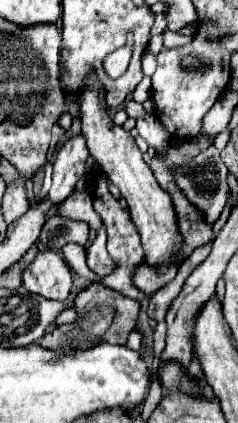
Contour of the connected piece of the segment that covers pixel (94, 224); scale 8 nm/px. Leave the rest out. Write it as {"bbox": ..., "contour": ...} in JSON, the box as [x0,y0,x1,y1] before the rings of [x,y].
{"bbox":[57,190,103,232],"contour":[[[75,190],[67,200],[57,204],[57,216],[71,218],[71,220],[83,220],[91,226],[93,232],[101,228],[103,220],[97,216],[91,204],[91,194],[87,190]]]}

